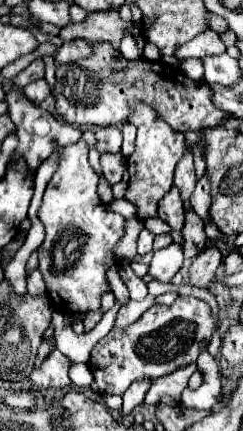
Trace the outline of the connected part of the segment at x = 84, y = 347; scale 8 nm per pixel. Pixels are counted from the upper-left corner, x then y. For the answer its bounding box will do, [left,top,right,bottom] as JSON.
[52,301,123,363]

